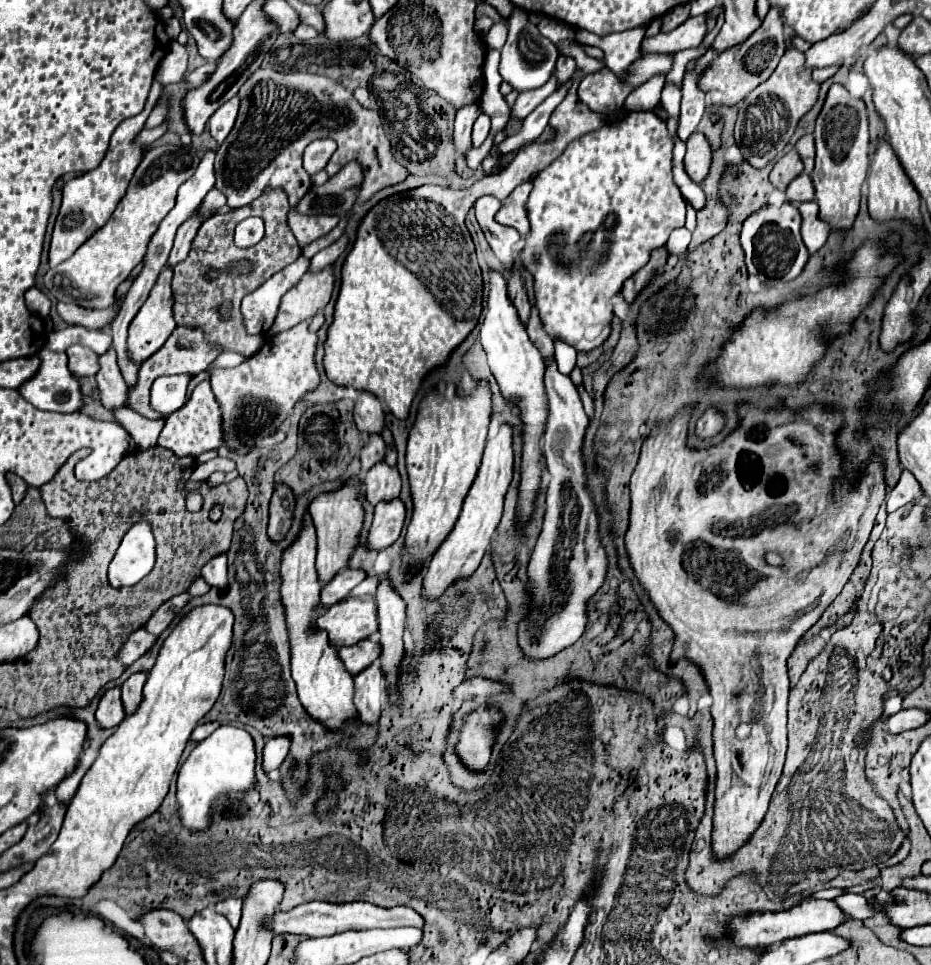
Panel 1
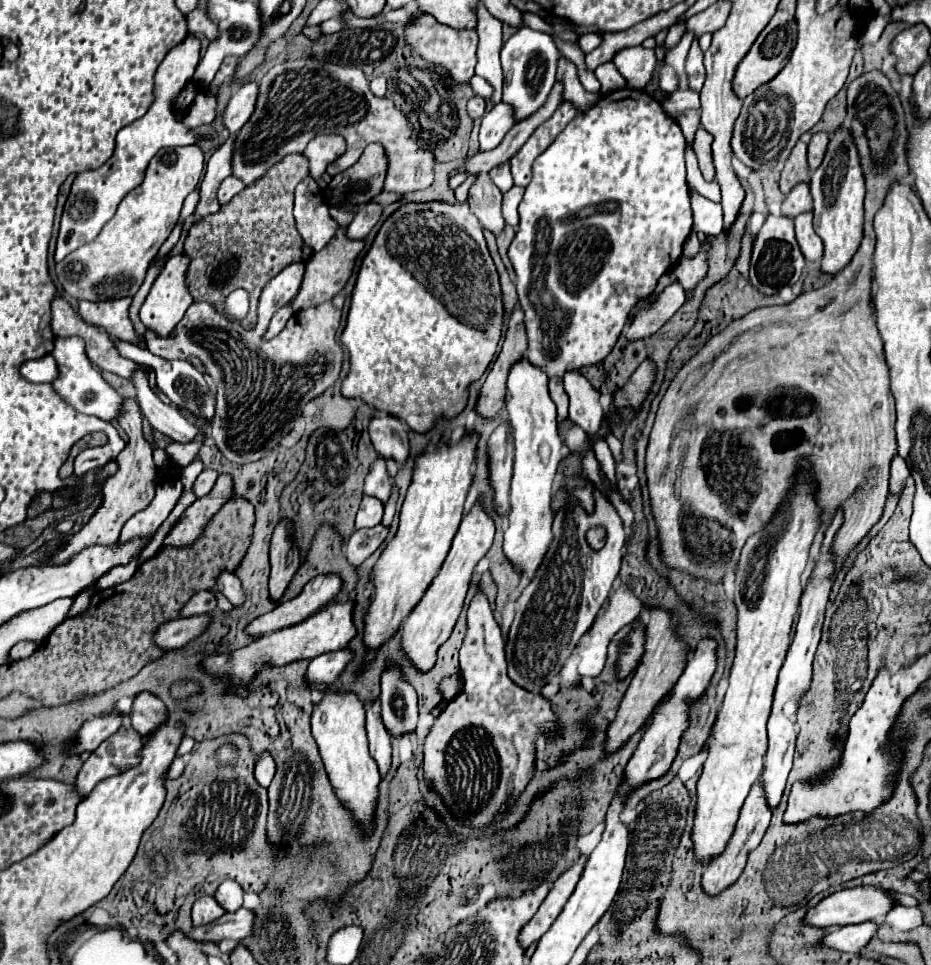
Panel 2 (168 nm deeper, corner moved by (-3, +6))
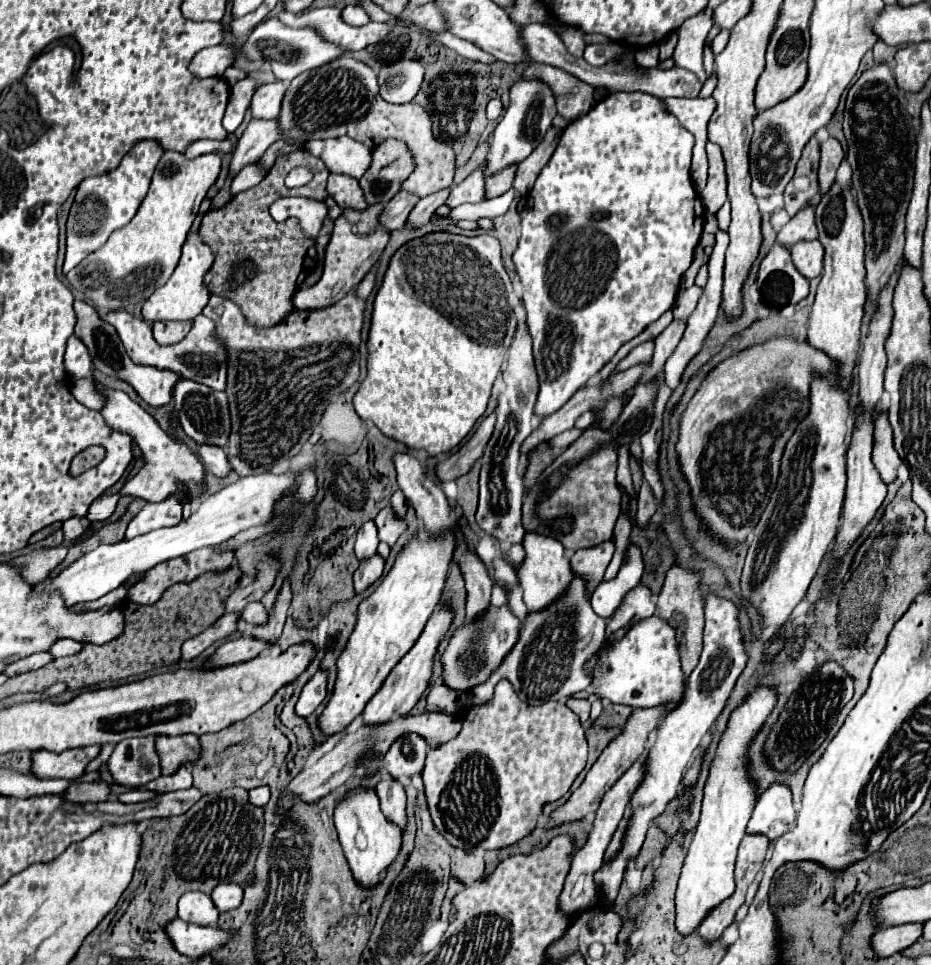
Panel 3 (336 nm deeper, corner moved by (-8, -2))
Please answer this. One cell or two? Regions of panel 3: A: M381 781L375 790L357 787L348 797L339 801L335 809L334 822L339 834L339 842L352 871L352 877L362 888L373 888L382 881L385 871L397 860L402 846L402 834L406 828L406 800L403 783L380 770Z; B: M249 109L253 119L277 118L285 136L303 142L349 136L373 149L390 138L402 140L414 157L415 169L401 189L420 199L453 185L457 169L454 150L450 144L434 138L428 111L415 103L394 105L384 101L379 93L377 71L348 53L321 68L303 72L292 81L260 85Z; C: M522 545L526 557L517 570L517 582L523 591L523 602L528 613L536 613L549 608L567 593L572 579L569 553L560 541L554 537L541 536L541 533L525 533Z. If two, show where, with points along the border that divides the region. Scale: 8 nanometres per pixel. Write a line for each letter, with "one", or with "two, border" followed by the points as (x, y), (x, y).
A: two, border (375, 790), (381, 811), (401, 830)
B: two, border (288, 82), (282, 96), (278, 117)
C: one

